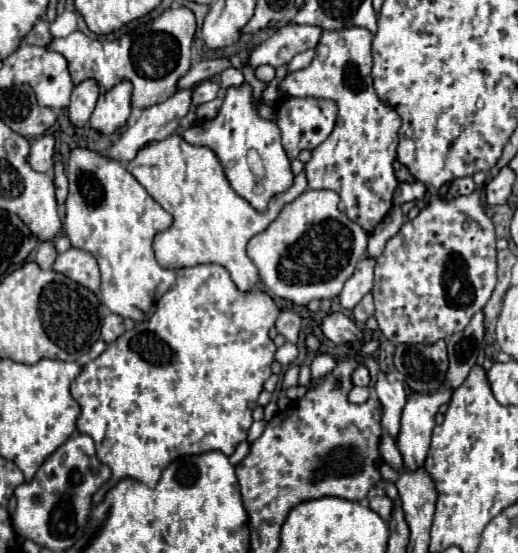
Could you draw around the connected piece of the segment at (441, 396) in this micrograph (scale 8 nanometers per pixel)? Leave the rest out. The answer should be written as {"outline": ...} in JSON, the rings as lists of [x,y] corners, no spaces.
{"outline":[[[439,389],[431,395],[413,393],[407,399],[401,415],[401,431],[397,437],[397,447],[403,455],[407,471],[423,467],[431,443],[431,431],[435,427],[435,413],[451,399],[451,395],[453,389]]]}

